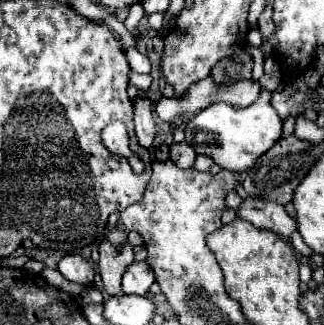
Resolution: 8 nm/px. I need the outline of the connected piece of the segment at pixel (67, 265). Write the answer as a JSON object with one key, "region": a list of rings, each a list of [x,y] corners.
{"region":[[[65,255],[57,269],[61,271],[61,275],[73,283],[79,283],[79,285],[89,285],[93,283],[93,277],[95,277],[95,269],[93,265],[81,257],[81,255]]]}

